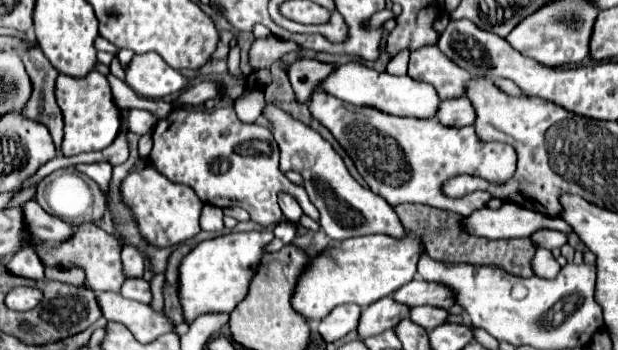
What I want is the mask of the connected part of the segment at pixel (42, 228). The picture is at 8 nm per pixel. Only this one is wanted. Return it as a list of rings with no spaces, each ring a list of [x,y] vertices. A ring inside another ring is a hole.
[[[29,201],[23,207],[25,207],[25,227],[35,239],[49,241],[49,245],[61,245],[73,237],[75,227],[43,211],[37,201]]]

